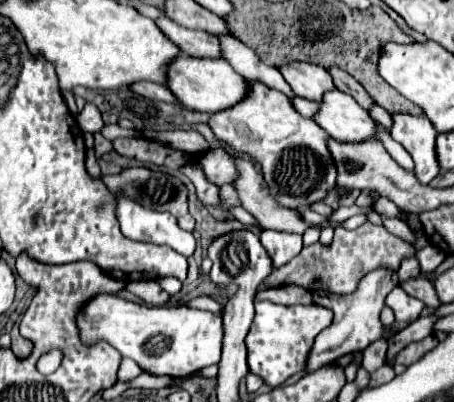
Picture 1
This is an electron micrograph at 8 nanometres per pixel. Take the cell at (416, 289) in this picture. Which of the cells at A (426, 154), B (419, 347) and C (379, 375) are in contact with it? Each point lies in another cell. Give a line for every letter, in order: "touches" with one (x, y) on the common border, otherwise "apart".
A: apart
B: apart
C: apart

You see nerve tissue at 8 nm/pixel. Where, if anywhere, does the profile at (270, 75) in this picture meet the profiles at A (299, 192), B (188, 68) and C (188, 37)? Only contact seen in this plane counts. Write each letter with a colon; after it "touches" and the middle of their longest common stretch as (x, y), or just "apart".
A: touches (272, 88)
B: touches (236, 71)
C: touches (221, 47)

